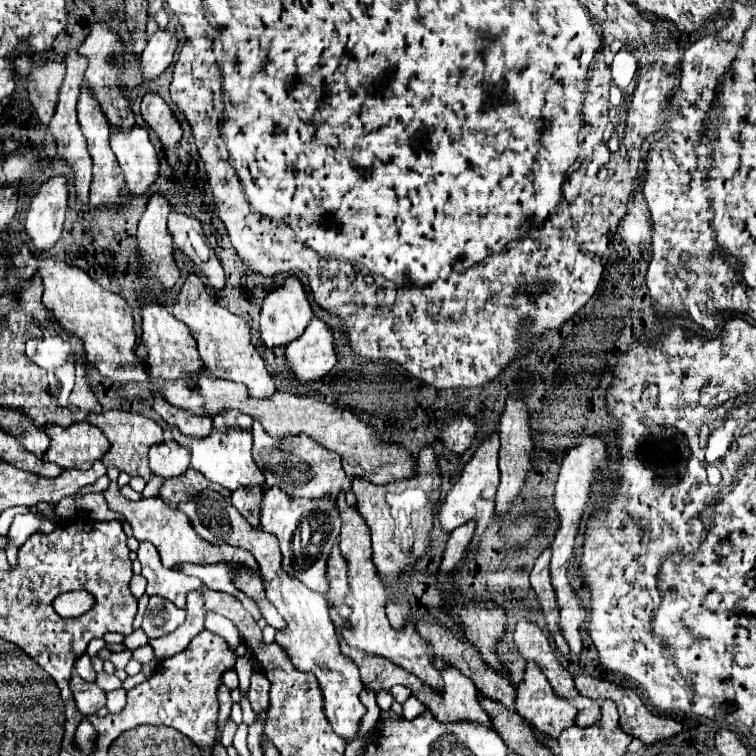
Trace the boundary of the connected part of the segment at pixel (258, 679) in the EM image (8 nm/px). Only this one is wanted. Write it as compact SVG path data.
M254 672L252 674L252 684L250 684L250 692L248 692L248 700L252 704L252 710L256 714L256 718L262 712L268 712L268 690L270 690L270 682L262 672Z

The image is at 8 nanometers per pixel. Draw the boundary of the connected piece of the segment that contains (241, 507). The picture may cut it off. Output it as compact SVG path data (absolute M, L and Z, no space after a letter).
M258 486L254 488L238 488L230 496L232 506L250 522L250 526L260 526L260 502L262 502L262 490Z

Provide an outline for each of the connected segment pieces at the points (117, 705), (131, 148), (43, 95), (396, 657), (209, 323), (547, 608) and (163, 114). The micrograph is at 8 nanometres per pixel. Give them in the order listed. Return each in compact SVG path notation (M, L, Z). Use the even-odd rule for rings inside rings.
M118 688L118 690L112 690L106 694L108 702L106 702L106 708L108 712L120 712L124 706L126 706L126 690L124 688Z
M134 126L126 134L112 134L110 146L132 194L144 194L160 176L160 162L154 144L144 128Z
M22 56L16 60L16 68L28 84L28 96L40 122L48 124L56 110L56 98L60 92L60 82L66 74L66 64L52 60L48 60L48 64L34 64L28 56Z
M350 506L340 510L340 518L342 518L340 550L342 550L342 554L348 562L348 586L350 586L350 594L344 602L348 602L348 608L352 610L352 614L348 616L350 626L340 628L342 638L346 640L348 646L360 648L360 650L374 654L374 656L384 656L392 664L415 674L433 690L442 692L443 680L441 674L432 666L433 650L428 642L424 642L416 634L414 622L406 620L402 630L394 630L388 622L386 600L388 600L388 596L392 596L392 590L388 590L388 586L382 582L382 578L378 578L378 570L372 562L372 544L370 544L368 524L360 516L360 512L350 508Z
M190 274L188 280L182 286L182 292L172 308L174 318L184 322L196 340L198 354L204 362L204 372L210 378L224 378L224 380L234 380L242 382L248 386L250 394L256 398L268 398L276 392L274 380L266 370L266 364L258 350L250 342L250 328L248 324L240 318L228 312L226 308L220 308L206 292L202 280L196 274Z
M544 550L532 572L530 572L530 586L540 602L540 608L542 608L542 614L544 614L544 620L548 624L548 630L552 634L552 640L556 642L556 648L560 654L568 654L568 644L564 640L564 636L560 634L560 626L558 626L558 604L556 604L556 596L554 596L554 588L550 584L550 570L548 570L548 564L550 564L550 550Z
M158 94L144 96L144 100L140 104L140 114L166 148L170 148L170 150L178 148L180 138L182 138L182 128L180 128L178 120L174 118L170 106Z

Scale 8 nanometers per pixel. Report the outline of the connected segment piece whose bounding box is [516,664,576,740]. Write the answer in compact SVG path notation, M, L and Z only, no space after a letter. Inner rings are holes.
M536 664L526 666L524 680L522 680L522 684L516 686L516 712L522 714L522 718L526 718L542 736L548 736L552 740L556 740L560 736L560 732L566 730L568 726L572 726L576 720L576 708L570 702L566 702L564 698L558 698L554 694L548 680L544 678L544 672Z

